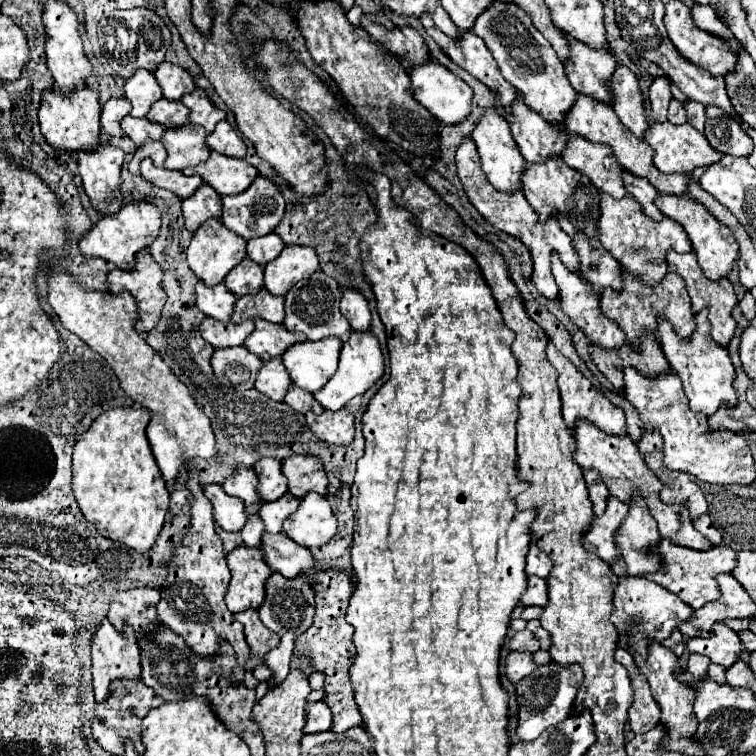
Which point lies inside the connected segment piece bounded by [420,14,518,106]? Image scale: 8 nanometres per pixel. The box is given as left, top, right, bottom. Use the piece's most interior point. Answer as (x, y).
(468, 51)

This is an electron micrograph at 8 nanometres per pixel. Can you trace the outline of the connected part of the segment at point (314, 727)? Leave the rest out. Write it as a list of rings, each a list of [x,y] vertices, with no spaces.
[[[312,702],[310,714],[306,716],[306,734],[326,732],[332,726],[332,714],[326,702]]]

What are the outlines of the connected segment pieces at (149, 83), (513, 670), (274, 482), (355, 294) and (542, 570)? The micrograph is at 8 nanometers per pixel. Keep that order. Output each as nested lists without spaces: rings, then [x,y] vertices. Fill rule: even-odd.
[[[136,70],[136,74],[126,80],[124,92],[132,104],[132,116],[146,116],[150,106],[162,98],[162,88],[148,70]]]
[[[514,650],[510,652],[510,656],[506,658],[506,674],[508,678],[516,684],[518,680],[522,680],[524,676],[532,674],[536,668],[534,662],[534,654],[532,652],[522,652],[522,650]]]
[[[260,458],[254,464],[254,472],[260,478],[258,494],[260,494],[260,498],[264,498],[264,502],[282,498],[288,492],[286,476],[282,474],[280,460],[276,460],[276,458]]]
[[[348,288],[342,290],[342,302],[340,302],[340,312],[344,318],[350,322],[352,330],[368,330],[370,328],[370,308],[368,300],[362,290]]]
[[[532,540],[530,550],[528,550],[528,556],[526,556],[526,574],[528,576],[540,576],[540,578],[546,580],[548,574],[550,574],[550,570],[552,570],[550,558],[544,552],[540,552],[538,546]]]

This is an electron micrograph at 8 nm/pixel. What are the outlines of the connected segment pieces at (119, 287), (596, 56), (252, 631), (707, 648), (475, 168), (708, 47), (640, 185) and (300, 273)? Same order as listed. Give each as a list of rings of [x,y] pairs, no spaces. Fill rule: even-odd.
[[[148,250],[138,252],[136,266],[132,270],[112,270],[108,274],[108,290],[112,294],[128,290],[136,298],[140,310],[140,320],[136,326],[138,332],[148,332],[162,320],[162,306],[166,302],[162,270]]]
[[[566,34],[570,56],[562,62],[566,68],[566,76],[572,88],[580,94],[588,94],[602,102],[610,104],[610,92],[604,82],[614,74],[616,58],[608,48],[590,48],[586,42],[580,42]]]
[[[244,610],[244,612],[236,614],[236,620],[240,620],[244,624],[246,642],[250,644],[250,650],[252,650],[250,664],[246,664],[246,670],[254,670],[258,664],[266,662],[266,654],[278,646],[280,638],[278,638],[278,634],[274,634],[272,630],[268,630],[262,624],[258,610]]]
[[[718,624],[714,626],[714,636],[710,638],[690,638],[686,642],[688,652],[698,652],[698,654],[706,654],[712,662],[730,668],[742,652],[740,646],[740,638],[734,630],[730,630],[726,624]]]
[[[466,136],[462,140],[462,144],[458,146],[456,150],[456,166],[458,166],[458,176],[464,184],[464,190],[470,198],[470,202],[476,206],[476,210],[492,224],[496,226],[498,230],[502,232],[508,232],[516,238],[520,238],[528,250],[532,252],[532,260],[534,260],[534,274],[532,274],[532,282],[538,286],[538,292],[546,298],[556,298],[558,296],[558,286],[554,282],[554,276],[552,276],[552,270],[550,270],[550,252],[556,250],[560,254],[560,260],[570,266],[570,270],[576,270],[578,272],[578,256],[574,254],[574,248],[572,248],[572,238],[558,226],[558,222],[554,218],[548,218],[546,222],[540,222],[538,214],[534,214],[534,208],[530,206],[530,202],[526,202],[526,196],[516,190],[516,192],[500,192],[496,190],[484,170],[480,168],[480,156],[478,156],[478,150],[476,150],[476,144],[470,136]]]
[[[668,2],[666,4],[666,14],[664,14],[664,24],[668,30],[668,38],[672,40],[672,44],[676,46],[676,50],[688,58],[690,62],[694,62],[696,66],[702,66],[704,70],[708,70],[712,76],[728,76],[736,70],[736,62],[738,62],[738,54],[732,48],[732,42],[726,38],[720,38],[716,34],[710,34],[706,30],[700,30],[692,18],[690,18],[690,8],[684,2]]]
[[[622,170],[622,178],[624,178],[626,190],[642,204],[644,214],[648,214],[648,216],[654,218],[654,220],[662,220],[662,212],[660,212],[660,210],[656,208],[656,204],[654,204],[654,198],[656,198],[658,190],[656,190],[646,178],[634,176],[634,174],[628,172],[628,170]]]
[[[290,244],[278,258],[264,266],[264,286],[270,294],[284,296],[298,280],[318,270],[318,256],[310,246]]]

